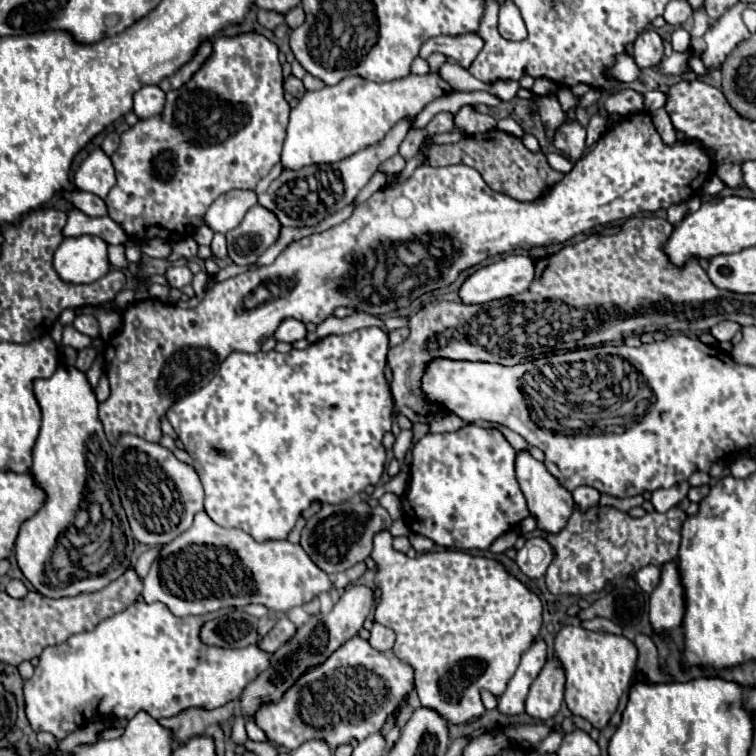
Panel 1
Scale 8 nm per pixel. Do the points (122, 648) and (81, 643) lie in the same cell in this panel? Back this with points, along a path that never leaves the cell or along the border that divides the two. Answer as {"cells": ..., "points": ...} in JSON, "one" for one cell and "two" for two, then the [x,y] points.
{"cells":"one","points":[[102,641]]}

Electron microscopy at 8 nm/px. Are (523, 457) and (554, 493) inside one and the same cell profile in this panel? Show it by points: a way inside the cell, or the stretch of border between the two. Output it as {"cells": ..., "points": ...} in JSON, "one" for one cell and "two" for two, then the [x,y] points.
{"cells":"one","points":[[535,469]]}

